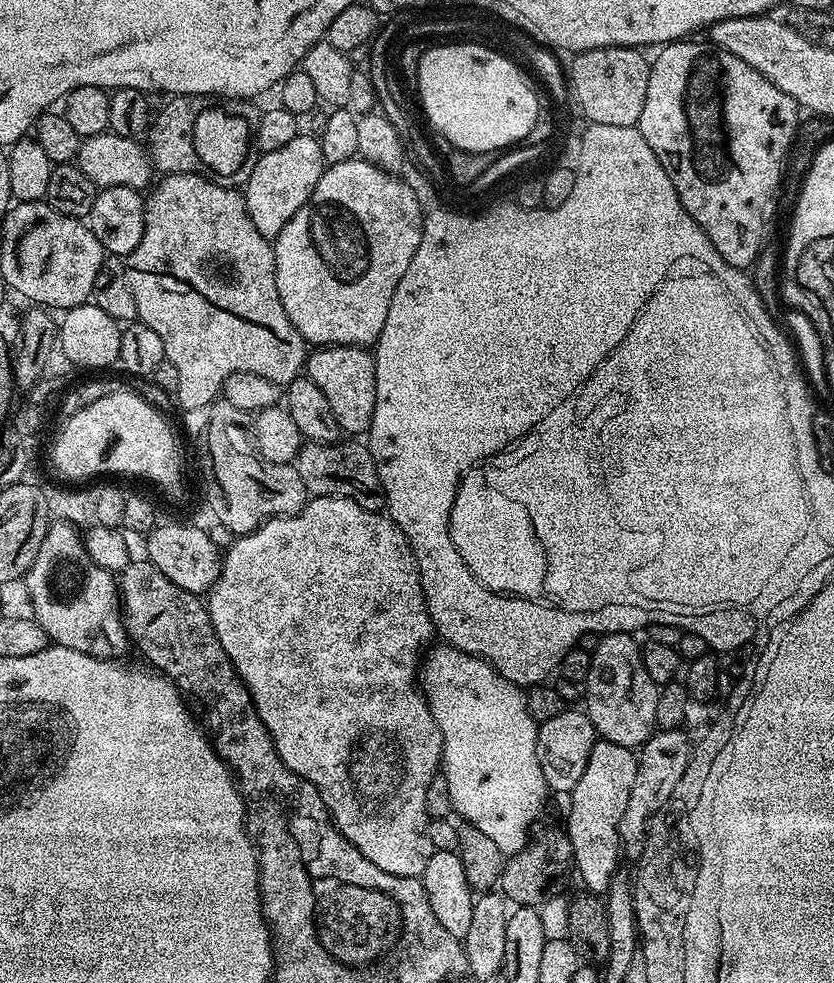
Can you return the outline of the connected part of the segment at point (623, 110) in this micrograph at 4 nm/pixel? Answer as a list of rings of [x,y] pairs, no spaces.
[[[595,48],[577,52],[571,57],[572,69],[566,72],[571,99],[581,108],[583,119],[603,124],[640,123],[642,106],[646,106],[646,86],[650,82],[650,60],[638,48]]]

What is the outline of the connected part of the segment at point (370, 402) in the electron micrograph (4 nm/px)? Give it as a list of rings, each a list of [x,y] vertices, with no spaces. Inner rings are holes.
[[[355,344],[320,346],[307,357],[306,375],[326,394],[326,402],[338,418],[341,433],[367,433],[376,409],[376,358],[367,347]]]

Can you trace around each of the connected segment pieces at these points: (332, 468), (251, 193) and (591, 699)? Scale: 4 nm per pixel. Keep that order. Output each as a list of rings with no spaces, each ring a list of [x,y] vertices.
[[[301,443],[300,453],[296,455],[294,461],[294,466],[298,470],[298,478],[302,478],[309,497],[345,496],[348,500],[358,502],[358,506],[362,506],[366,510],[381,511],[386,504],[384,485],[380,482],[380,475],[371,452],[363,443],[344,443]]]
[[[309,134],[290,138],[290,142],[278,150],[261,151],[257,155],[254,170],[250,170],[250,178],[242,186],[248,217],[254,226],[258,226],[258,234],[262,234],[269,242],[275,241],[282,226],[286,226],[286,222],[290,222],[290,218],[294,218],[294,214],[306,206],[325,167],[319,139]]]
[[[610,632],[599,637],[596,649],[591,649],[589,674],[582,684],[582,700],[588,720],[596,728],[599,739],[633,750],[644,745],[657,731],[656,715],[661,685],[646,674],[642,662],[642,644],[627,632]]]

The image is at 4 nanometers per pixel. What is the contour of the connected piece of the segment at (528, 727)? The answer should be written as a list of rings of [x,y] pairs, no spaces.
[[[443,642],[427,649],[418,679],[430,706],[430,714],[434,714],[434,722],[438,722],[438,730],[442,734],[442,775],[448,783],[453,813],[457,817],[460,815],[461,821],[478,826],[478,830],[493,840],[494,846],[498,846],[504,857],[518,854],[528,845],[528,827],[539,818],[544,799],[550,796],[548,783],[538,762],[538,722],[528,709],[525,689],[500,676],[495,666],[481,656],[471,656]]]

